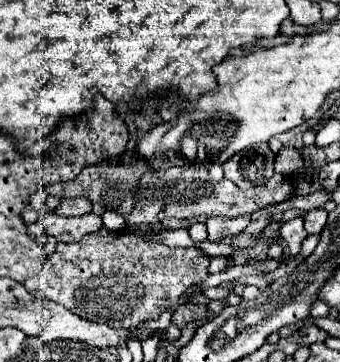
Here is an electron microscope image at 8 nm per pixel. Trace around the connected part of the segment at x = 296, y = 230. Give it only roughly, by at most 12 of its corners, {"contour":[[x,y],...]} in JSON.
{"contour":[[300,218],[282,224],[280,236],[288,244],[288,256],[280,264],[296,260],[308,232]]}

